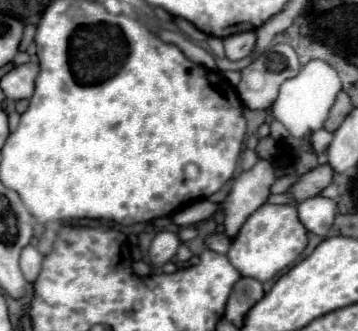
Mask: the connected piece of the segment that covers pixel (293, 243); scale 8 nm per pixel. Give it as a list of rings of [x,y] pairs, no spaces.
[[[264,203],[258,211],[254,211],[246,219],[240,233],[234,237],[228,251],[228,259],[240,271],[240,275],[266,283],[274,279],[282,269],[290,267],[306,249],[306,245],[308,245],[308,231],[298,219],[296,205]]]

